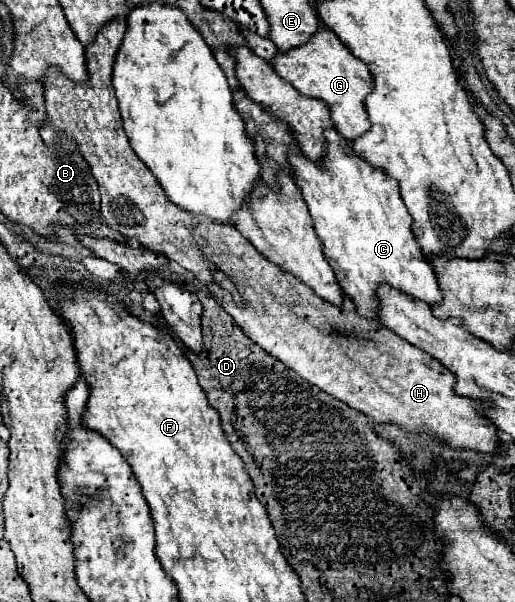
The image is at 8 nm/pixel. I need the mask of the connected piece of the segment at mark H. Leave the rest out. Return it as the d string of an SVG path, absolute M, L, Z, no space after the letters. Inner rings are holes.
M126 16L106 22L106 26L96 32L92 46L88 44L86 48L88 80L84 84L72 82L54 66L44 72L46 120L40 130L42 140L50 144L60 134L68 134L78 142L80 154L100 186L102 216L106 218L106 224L114 232L120 232L126 238L136 238L144 248L164 254L168 260L174 260L192 272L254 344L284 362L304 380L346 402L350 408L368 414L380 424L394 422L410 432L426 430L436 442L446 442L450 448L498 454L498 432L478 422L484 414L476 410L472 400L454 394L452 386L456 380L438 360L408 344L380 322L318 298L304 282L260 256L233 224L186 212L174 202L168 202L160 182L134 154L128 142L110 82L114 56L124 32ZM212 268L230 276L244 298L244 306L236 306L232 294L212 282Z

